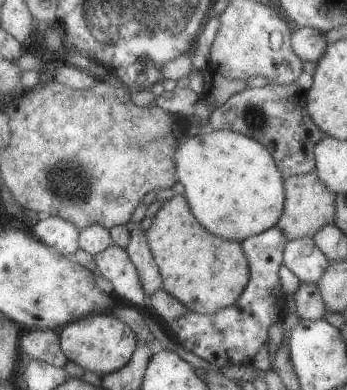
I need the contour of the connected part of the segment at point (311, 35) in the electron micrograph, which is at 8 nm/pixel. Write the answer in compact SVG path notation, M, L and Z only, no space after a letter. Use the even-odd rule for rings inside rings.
M312 27L293 28L290 40L293 51L303 63L305 61L317 63L329 45L325 34Z

